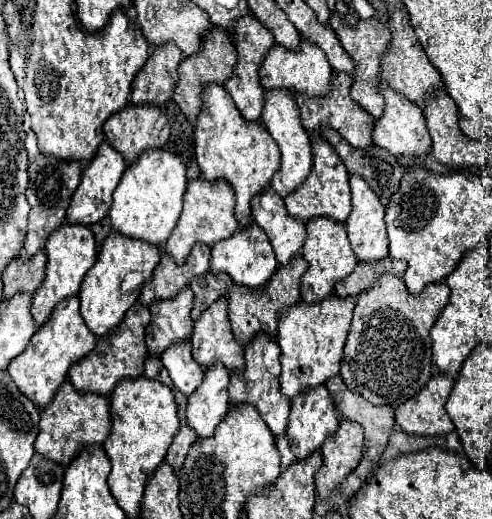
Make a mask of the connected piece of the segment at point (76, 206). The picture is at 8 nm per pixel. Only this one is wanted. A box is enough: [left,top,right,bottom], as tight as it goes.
[66,140,126,226]

